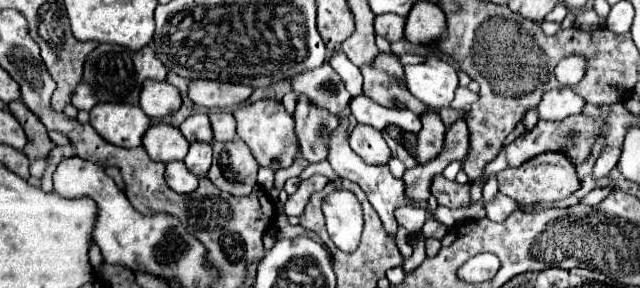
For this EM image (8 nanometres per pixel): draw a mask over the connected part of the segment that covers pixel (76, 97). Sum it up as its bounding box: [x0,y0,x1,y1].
[72,83,98,111]

